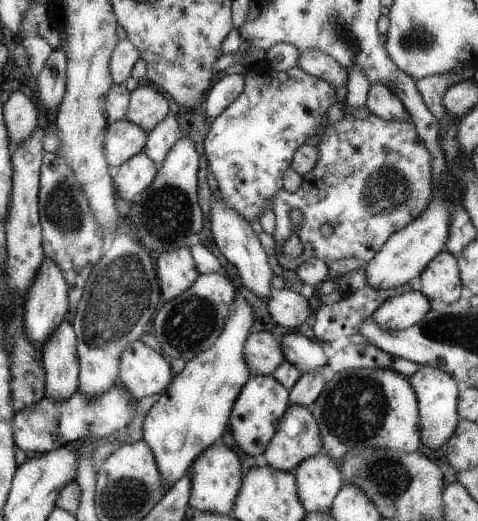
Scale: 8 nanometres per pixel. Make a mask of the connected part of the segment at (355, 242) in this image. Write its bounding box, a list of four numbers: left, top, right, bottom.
[272,114,433,274]

